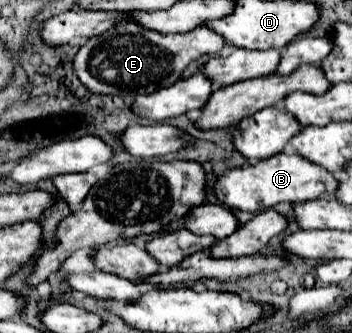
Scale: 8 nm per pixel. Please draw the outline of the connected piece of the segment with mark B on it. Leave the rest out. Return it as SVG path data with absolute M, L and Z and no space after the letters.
M277 153L277 155L261 159L257 163L249 163L245 167L235 167L235 169L225 171L223 175L217 177L213 191L215 191L215 197L223 205L227 205L231 209L257 213L257 211L269 209L281 201L297 203L297 201L305 201L305 197L315 199L321 191L333 193L335 177L331 173L327 173L325 169L301 159L295 153Z

